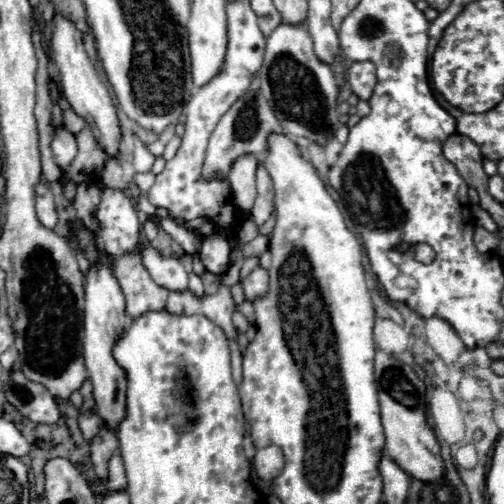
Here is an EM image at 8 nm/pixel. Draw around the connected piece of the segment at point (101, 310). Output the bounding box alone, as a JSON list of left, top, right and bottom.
[84,264,130,430]

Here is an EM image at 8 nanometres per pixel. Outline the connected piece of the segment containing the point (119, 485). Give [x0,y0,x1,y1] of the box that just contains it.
[108,456,126,492]

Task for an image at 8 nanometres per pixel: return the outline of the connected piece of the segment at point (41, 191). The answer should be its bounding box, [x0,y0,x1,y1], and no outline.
[36,182,58,230]

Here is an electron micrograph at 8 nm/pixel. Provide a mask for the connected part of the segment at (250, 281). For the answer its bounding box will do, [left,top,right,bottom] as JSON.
[242,268,268,302]

